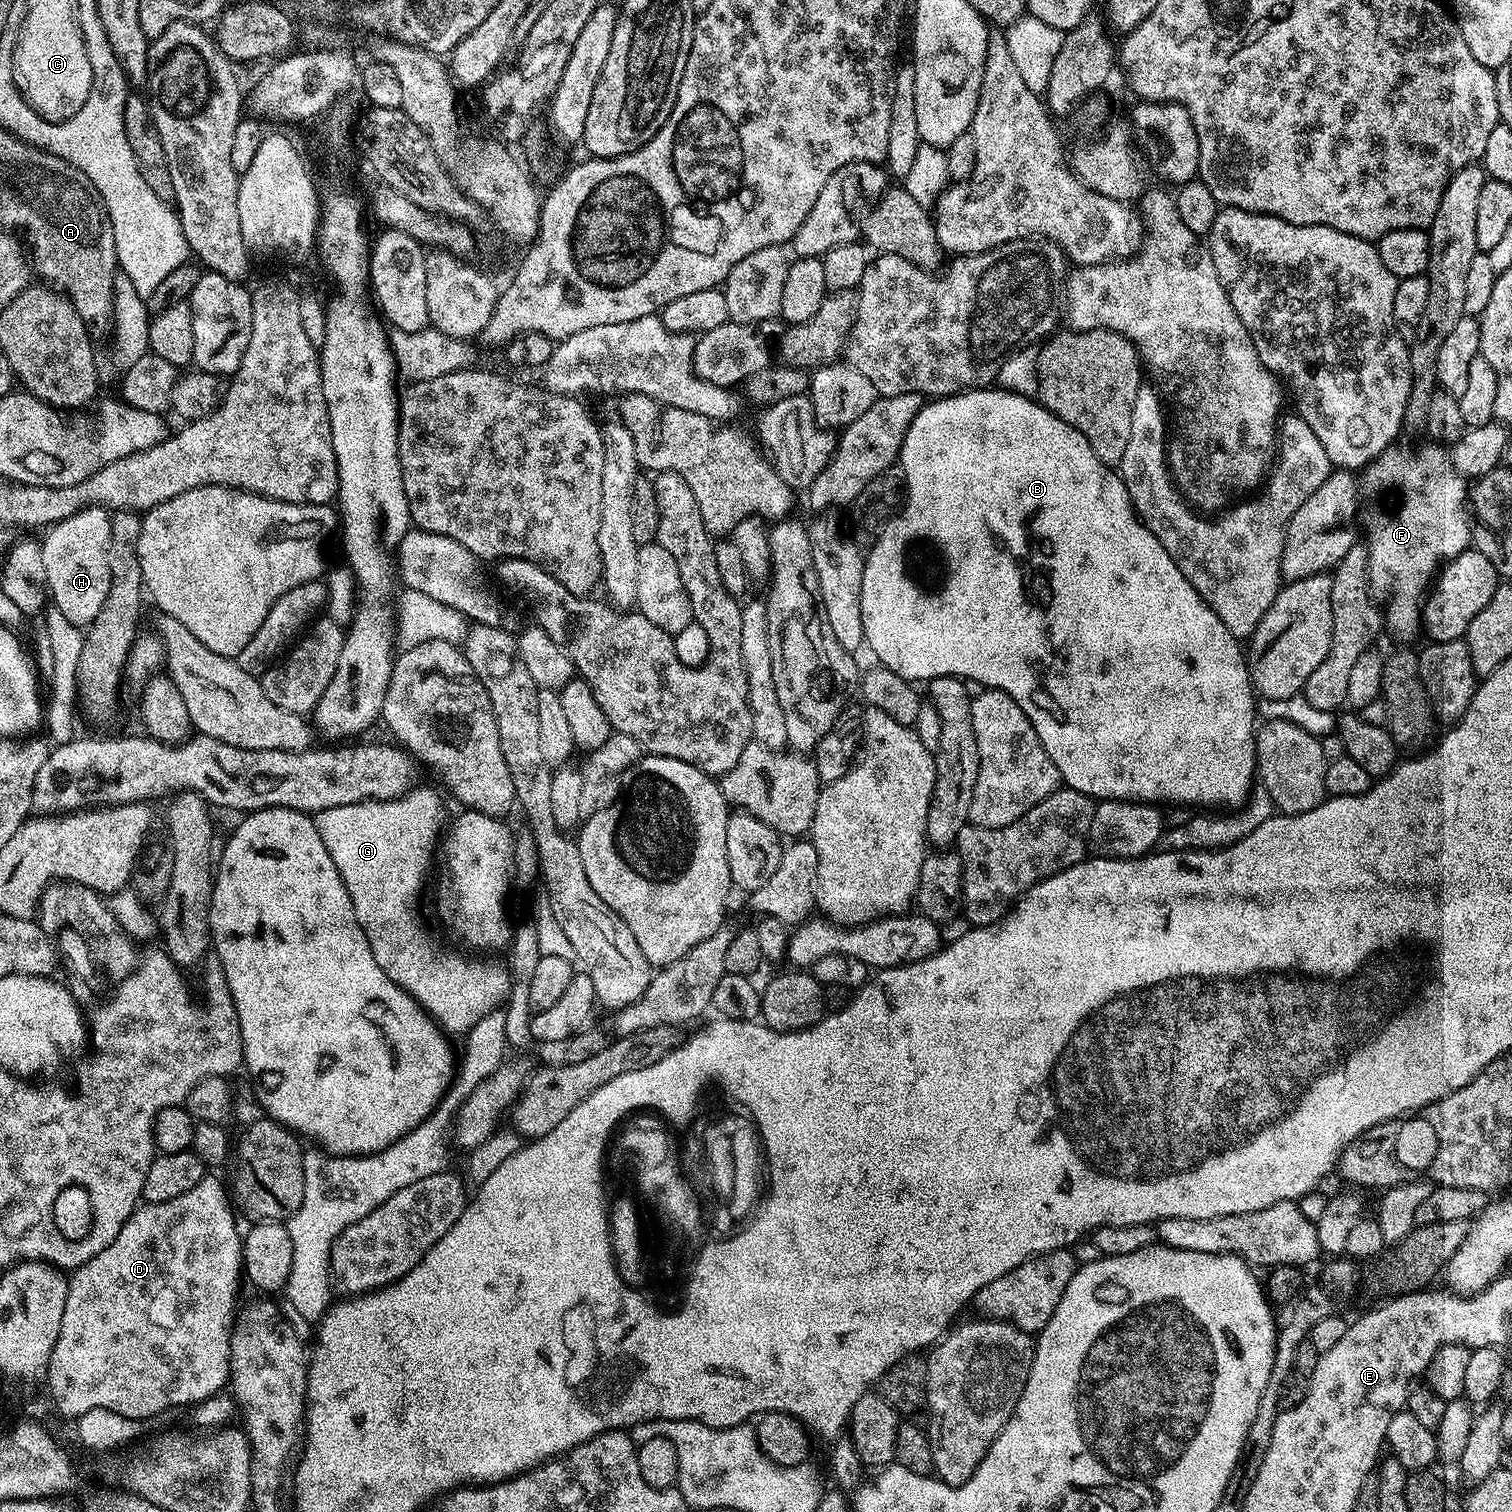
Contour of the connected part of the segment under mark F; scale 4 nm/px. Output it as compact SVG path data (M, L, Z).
M1428 442L1424 449L1417 456L1407 456L1404 452L1399 452L1396 446L1391 446L1385 449L1380 456L1376 457L1370 464L1363 469L1362 488L1368 492L1389 492L1392 497L1388 500L1388 505L1377 514L1372 520L1372 525L1368 528L1368 540L1366 539L1366 547L1368 550L1368 583L1371 591L1375 593L1381 601L1388 600L1388 609L1385 607L1382 612L1382 620L1392 631L1392 636L1396 640L1401 640L1400 644L1404 646L1411 645L1411 640L1416 635L1421 635L1422 632L1422 605L1426 593L1429 591L1430 585L1433 583L1434 577L1439 573L1441 567L1454 559L1458 554L1469 551L1472 540L1472 520L1468 517L1468 508L1464 503L1468 500L1468 488L1465 477L1461 476L1455 466L1452 464L1452 454L1447 447L1441 446L1439 443Z

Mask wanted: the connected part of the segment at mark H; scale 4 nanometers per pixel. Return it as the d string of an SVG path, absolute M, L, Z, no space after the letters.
M83 508L73 516L62 518L56 524L51 525L43 533L40 545L40 557L44 571L42 579L46 585L47 595L51 603L66 618L70 618L75 624L87 626L92 619L102 610L102 602L106 602L106 594L110 591L110 530L112 529L112 517L107 508Z

